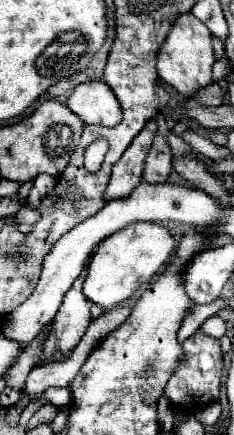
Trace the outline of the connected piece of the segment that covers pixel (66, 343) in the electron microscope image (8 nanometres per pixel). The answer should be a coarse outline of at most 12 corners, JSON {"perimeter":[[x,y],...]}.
{"perimeter":[[85,271],[67,291],[39,365],[69,353],[85,335],[91,313]]}

